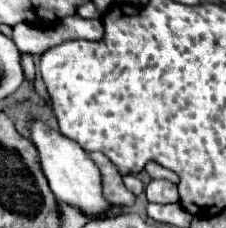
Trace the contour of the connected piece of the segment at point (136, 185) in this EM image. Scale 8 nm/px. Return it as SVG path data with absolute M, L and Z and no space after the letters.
M134 174L123 176L123 183L135 195L140 195L145 188L141 180Z

